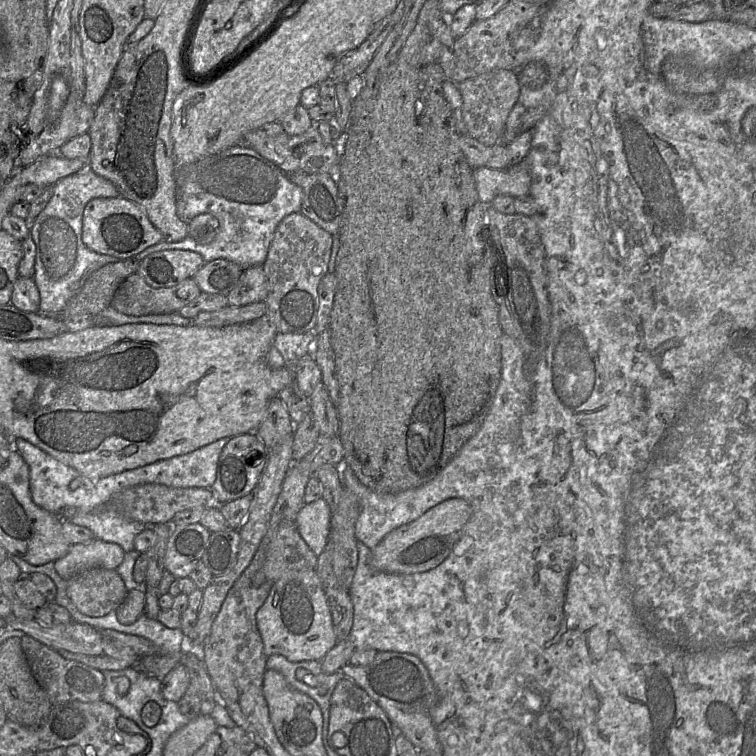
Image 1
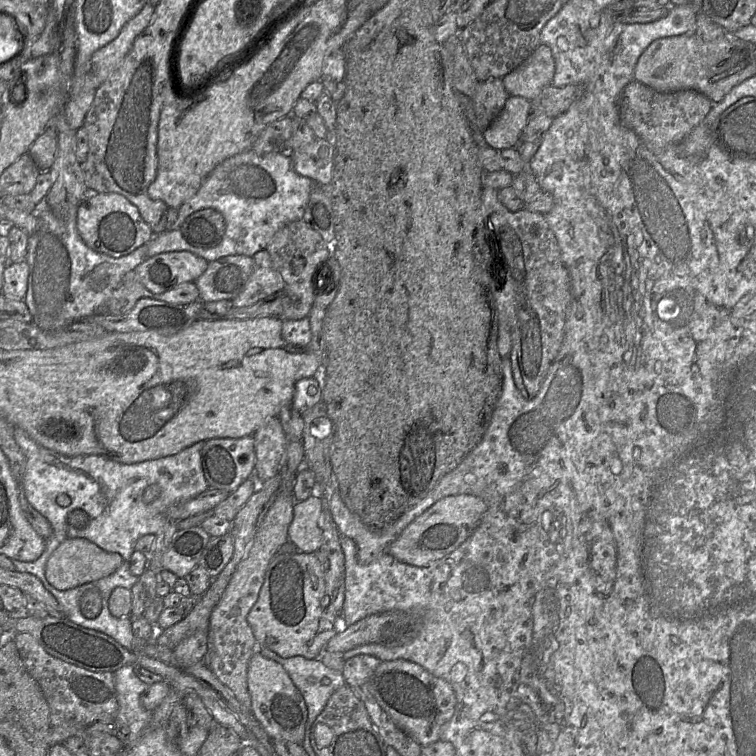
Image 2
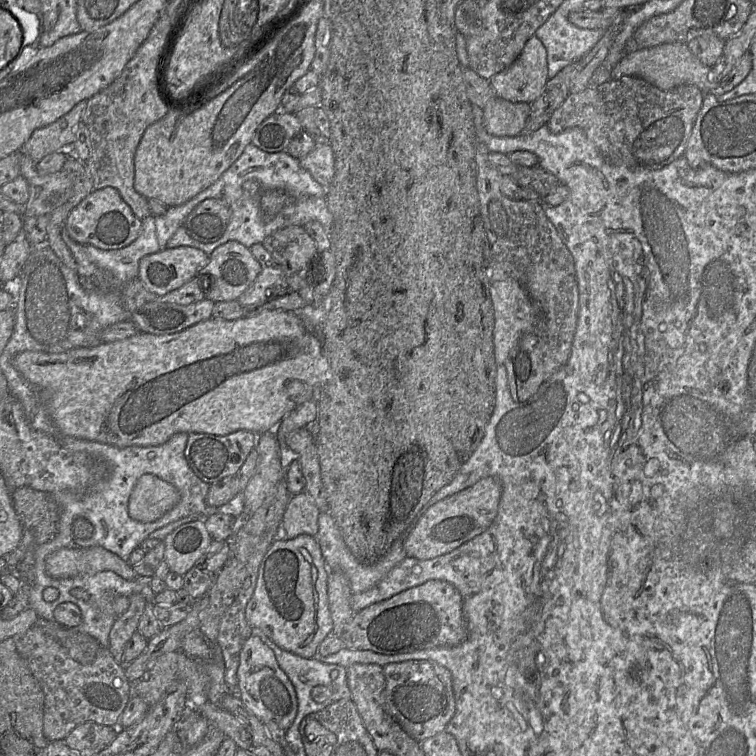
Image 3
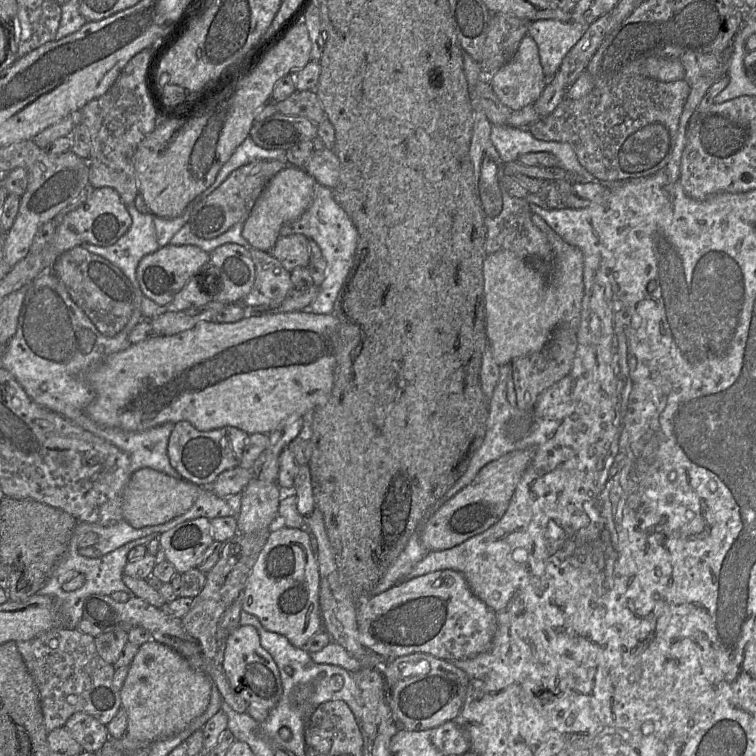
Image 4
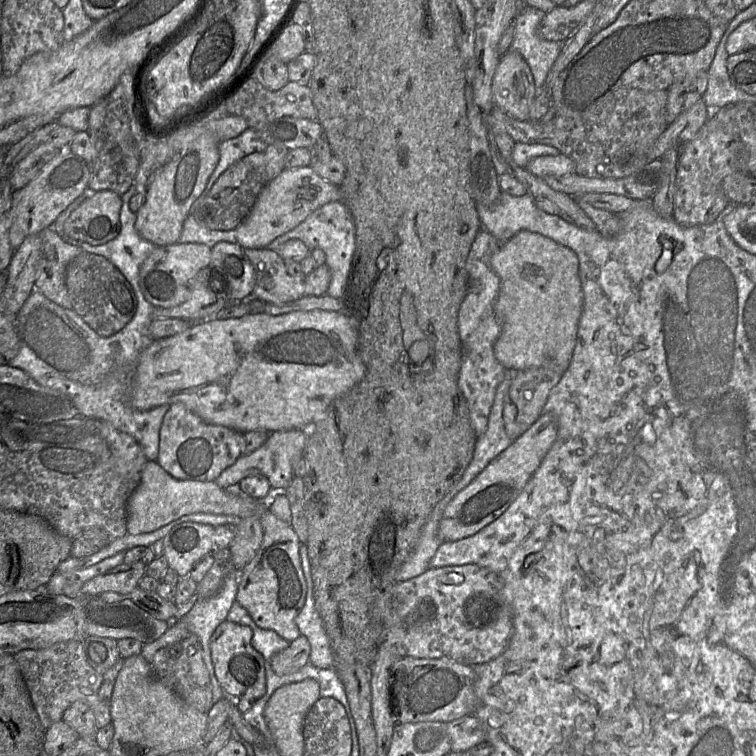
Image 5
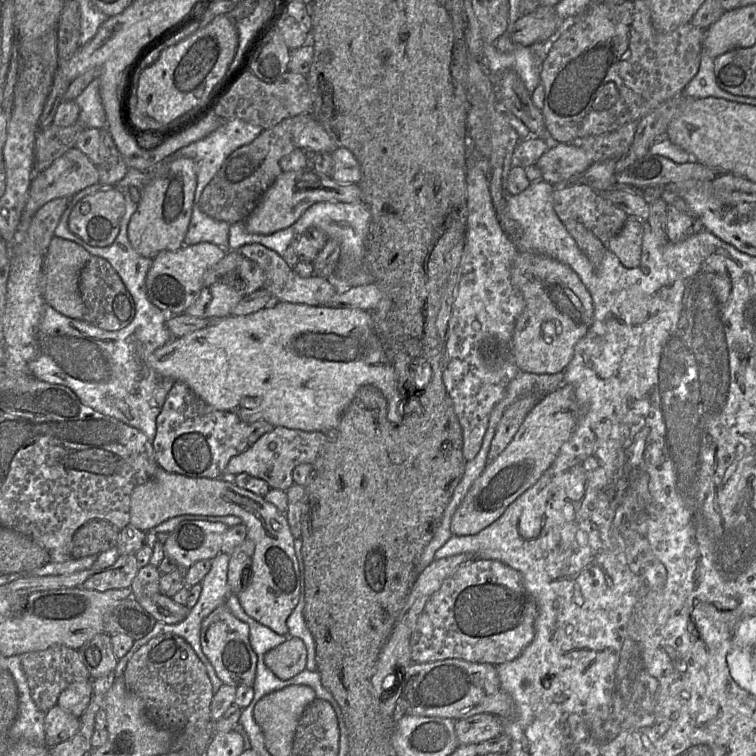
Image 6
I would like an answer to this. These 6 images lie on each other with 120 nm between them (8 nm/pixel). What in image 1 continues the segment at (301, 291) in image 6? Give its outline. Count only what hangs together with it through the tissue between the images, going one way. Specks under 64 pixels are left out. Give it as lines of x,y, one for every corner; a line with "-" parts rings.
262,265
243,270
236,287
227,295
228,306
245,306
265,301
267,278

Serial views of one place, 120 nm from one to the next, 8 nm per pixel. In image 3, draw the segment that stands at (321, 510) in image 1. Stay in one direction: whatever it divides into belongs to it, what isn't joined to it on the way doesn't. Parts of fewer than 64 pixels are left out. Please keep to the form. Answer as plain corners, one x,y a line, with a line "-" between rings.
307,493
291,495
283,513
279,537
293,539
299,535
309,535
315,538
319,511

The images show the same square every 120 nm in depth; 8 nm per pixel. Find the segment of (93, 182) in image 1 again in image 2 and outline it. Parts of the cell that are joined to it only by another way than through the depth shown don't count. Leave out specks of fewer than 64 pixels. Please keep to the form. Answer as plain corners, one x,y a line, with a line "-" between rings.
41,205
35,212
38,220
37,229
28,236
26,256
28,286
23,300
32,316
31,322
45,331
58,330
74,321
83,320
96,313
104,313
113,291
118,287
123,276
148,258
148,243
138,247
130,254
118,258
97,252
88,247
77,231
77,209
78,205
73,205
69,207
66,216
56,217
49,208

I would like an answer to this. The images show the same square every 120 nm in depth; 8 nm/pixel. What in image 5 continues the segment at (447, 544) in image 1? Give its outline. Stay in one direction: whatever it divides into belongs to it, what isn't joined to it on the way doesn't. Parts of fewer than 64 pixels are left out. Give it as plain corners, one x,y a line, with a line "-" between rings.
542,413
539,418
447,505
439,524
439,537
442,542
457,541
470,537
501,516
516,500
529,480
540,467
543,459
555,443
558,423
553,414

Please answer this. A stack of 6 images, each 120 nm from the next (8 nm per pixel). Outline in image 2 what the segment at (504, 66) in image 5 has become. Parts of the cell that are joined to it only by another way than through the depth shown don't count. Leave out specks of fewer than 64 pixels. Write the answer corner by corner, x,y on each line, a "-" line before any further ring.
539,44
517,68
502,78
503,85
509,95
531,101
551,85
554,69
550,49

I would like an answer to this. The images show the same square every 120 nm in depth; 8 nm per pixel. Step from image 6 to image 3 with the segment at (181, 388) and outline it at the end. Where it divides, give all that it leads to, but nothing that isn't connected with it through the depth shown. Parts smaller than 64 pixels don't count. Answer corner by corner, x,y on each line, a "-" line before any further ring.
236,431
225,436
188,434
184,456
195,475
212,485
220,480
236,476
249,453
256,447
258,436
248,431

